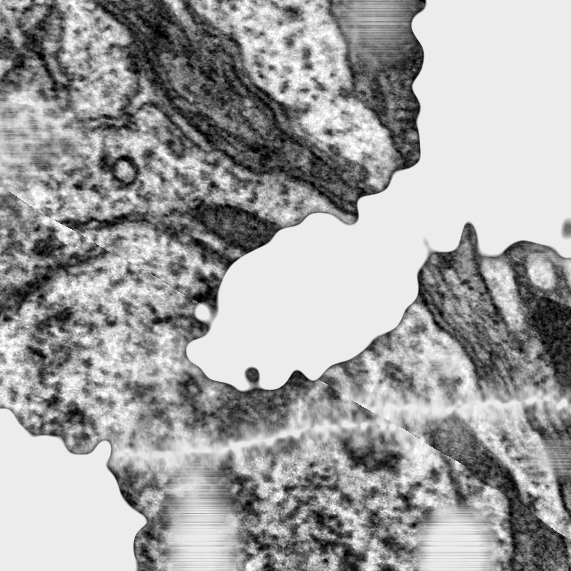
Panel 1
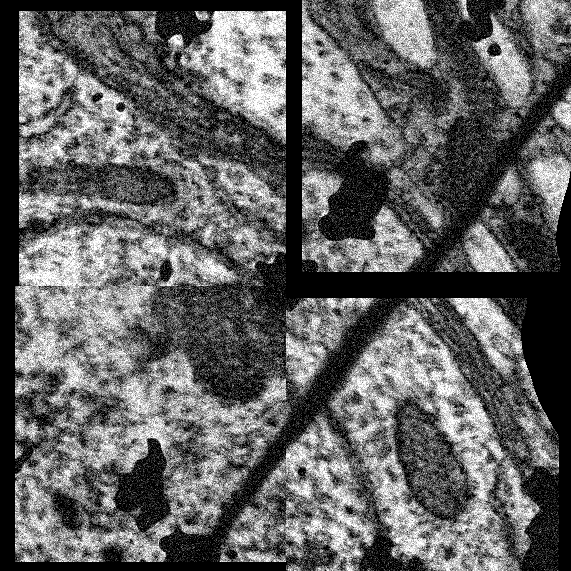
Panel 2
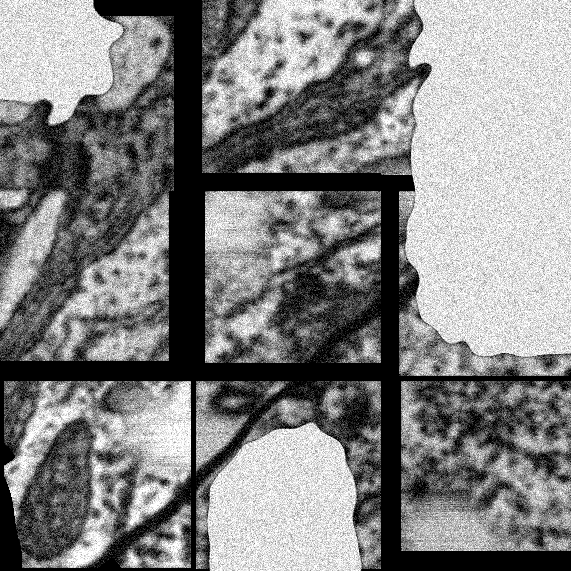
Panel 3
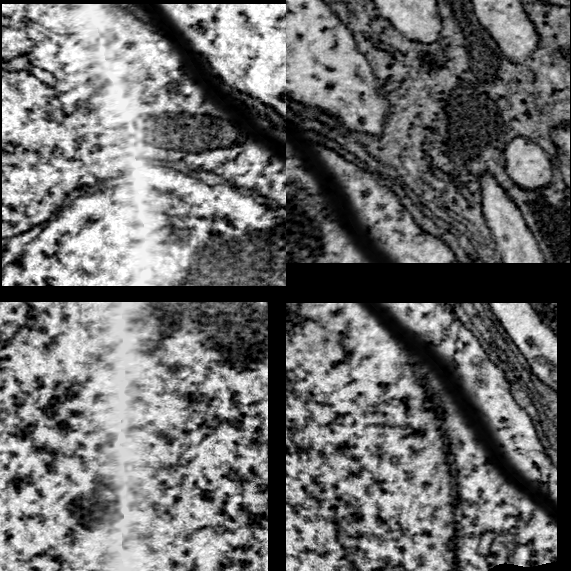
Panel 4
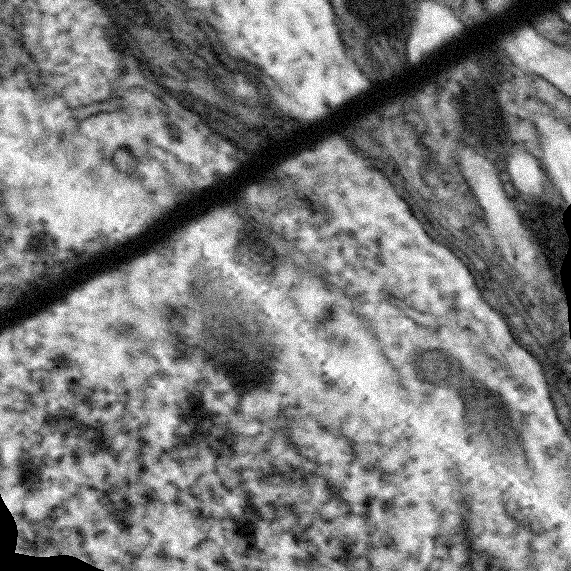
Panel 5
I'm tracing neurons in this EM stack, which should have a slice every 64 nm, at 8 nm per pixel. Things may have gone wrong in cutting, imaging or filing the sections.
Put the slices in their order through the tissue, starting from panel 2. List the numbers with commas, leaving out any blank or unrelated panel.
2, 4, 3, 5, 1

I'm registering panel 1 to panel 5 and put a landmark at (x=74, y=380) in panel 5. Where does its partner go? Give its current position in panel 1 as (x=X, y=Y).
(x=85, y=435)

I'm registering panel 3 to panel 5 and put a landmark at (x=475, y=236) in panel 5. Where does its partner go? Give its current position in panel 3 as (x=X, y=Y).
(x=70, y=243)

